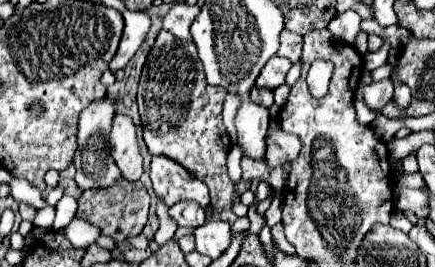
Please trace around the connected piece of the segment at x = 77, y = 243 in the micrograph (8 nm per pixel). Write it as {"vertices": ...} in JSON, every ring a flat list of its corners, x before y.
{"vertices":[[75,217,75,219,73,219,65,229,61,229,61,231,67,235,67,239,73,243,73,247,89,247,89,245,93,245,93,243,99,239,99,235,101,235,101,231,99,231,97,227,85,223,85,221,79,219,79,217]]}

